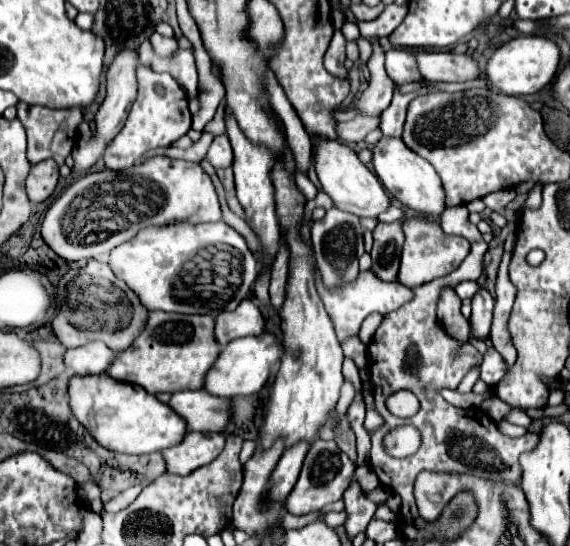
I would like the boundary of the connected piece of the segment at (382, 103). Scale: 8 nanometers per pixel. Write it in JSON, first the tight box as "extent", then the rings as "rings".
{"extent":[356,44,394,116],"rings":[[[374,44],[374,54],[368,62],[368,70],[370,82],[368,88],[362,92],[360,100],[356,102],[356,108],[360,108],[364,116],[378,116],[390,106],[394,94],[394,82],[384,72],[384,52],[380,44]]]}

